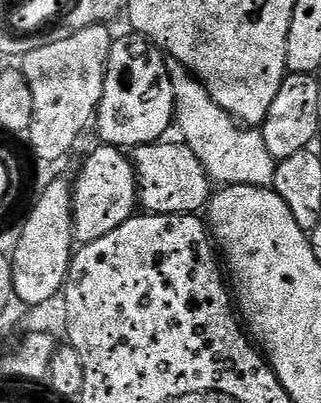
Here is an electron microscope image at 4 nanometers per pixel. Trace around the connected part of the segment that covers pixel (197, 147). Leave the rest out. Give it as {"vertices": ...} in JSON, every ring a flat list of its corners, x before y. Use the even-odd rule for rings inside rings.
{"vertices":[[167,59,166,71,173,86,175,122,181,130,180,137,201,160,212,181,222,185,270,187,274,183,277,162,265,145,262,131,242,126,238,119,221,109,180,61]]}

